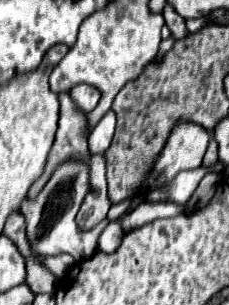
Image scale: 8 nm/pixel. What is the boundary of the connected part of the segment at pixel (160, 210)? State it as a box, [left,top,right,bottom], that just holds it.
[116,203,182,233]

